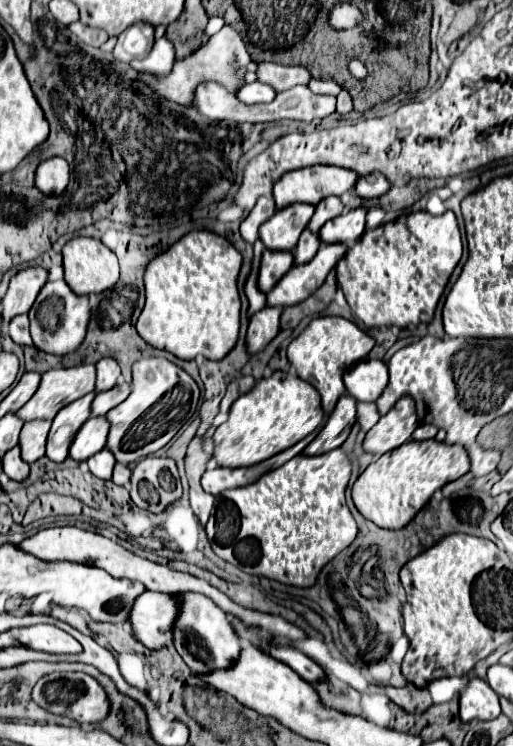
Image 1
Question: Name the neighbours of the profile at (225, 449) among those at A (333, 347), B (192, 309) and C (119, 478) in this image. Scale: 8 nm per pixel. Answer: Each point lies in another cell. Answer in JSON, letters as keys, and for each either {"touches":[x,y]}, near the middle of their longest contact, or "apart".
{"A":{"touches":[311,386]},"B":"apart","C":"apart"}

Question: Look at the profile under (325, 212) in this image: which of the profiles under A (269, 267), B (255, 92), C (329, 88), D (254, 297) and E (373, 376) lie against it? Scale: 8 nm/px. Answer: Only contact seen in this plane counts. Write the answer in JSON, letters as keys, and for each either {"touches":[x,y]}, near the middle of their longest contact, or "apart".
{"A":"apart","B":"apart","C":"apart","D":"apart","E":"apart"}

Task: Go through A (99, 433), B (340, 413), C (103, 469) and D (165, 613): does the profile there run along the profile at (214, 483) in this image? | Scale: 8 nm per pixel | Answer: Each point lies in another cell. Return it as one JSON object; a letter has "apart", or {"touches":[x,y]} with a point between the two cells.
{"A":"apart","B":{"touches":[307,443]},"C":"apart","D":"apart"}

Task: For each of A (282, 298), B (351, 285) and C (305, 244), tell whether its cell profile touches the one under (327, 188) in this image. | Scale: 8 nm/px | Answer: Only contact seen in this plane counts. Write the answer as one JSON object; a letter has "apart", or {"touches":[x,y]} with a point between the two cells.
{"A":"apart","B":"apart","C":"apart"}

